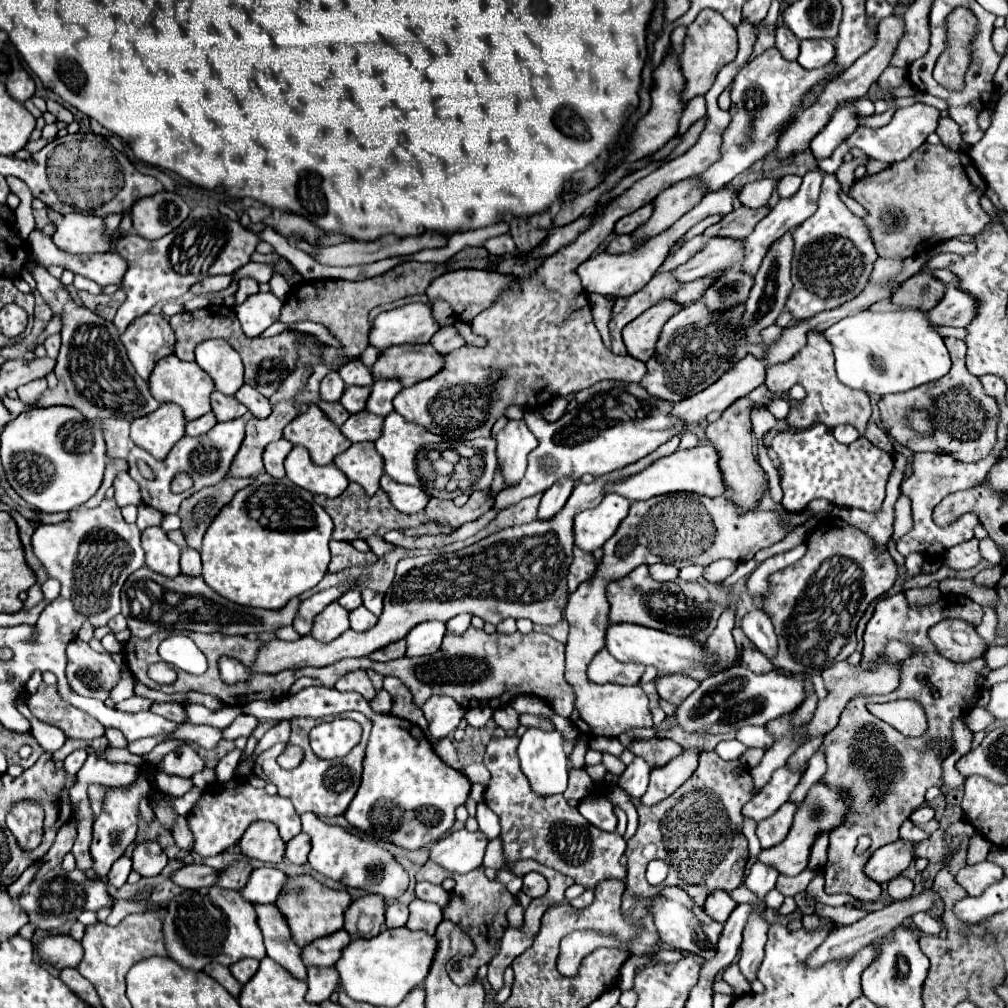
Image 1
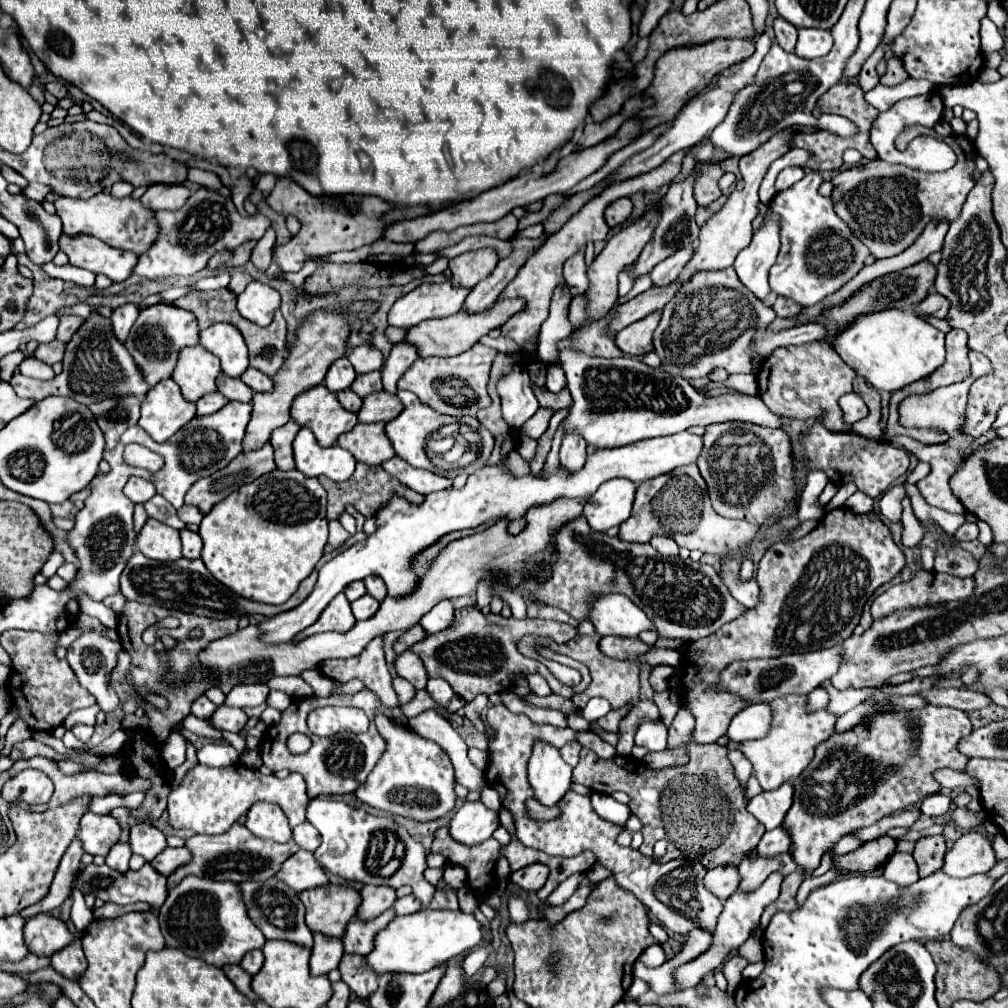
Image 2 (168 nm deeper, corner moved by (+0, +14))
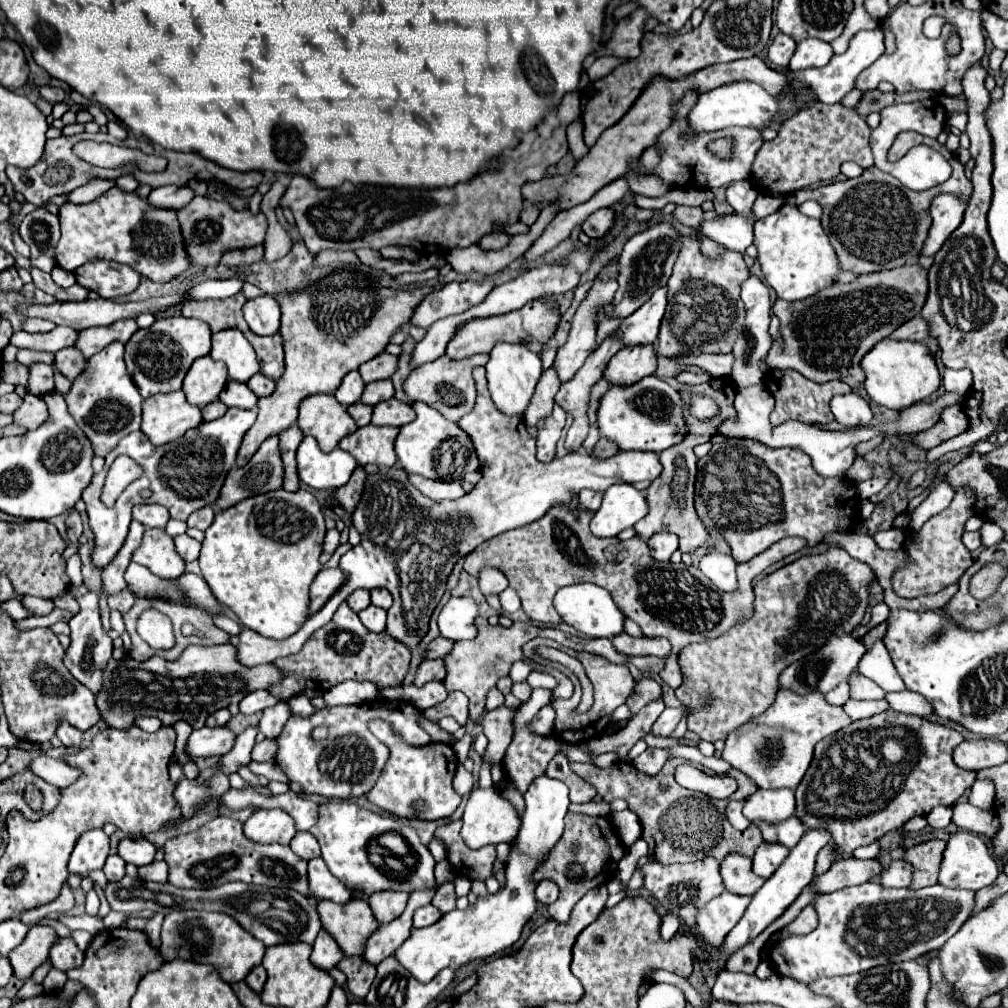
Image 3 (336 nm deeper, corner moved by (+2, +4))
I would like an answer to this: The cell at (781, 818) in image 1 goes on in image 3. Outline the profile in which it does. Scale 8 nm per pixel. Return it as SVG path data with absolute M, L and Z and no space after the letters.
M758 790L746 798L744 816L754 822L762 820L766 824L780 824L794 814L794 792L792 790Z

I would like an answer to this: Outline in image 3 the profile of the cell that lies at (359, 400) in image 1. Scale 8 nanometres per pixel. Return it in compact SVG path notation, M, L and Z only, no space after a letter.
M378 380L378 382L370 382L366 384L364 392L362 392L362 398L360 402L362 404L378 404L382 400L388 400L394 396L394 386L392 386L392 380Z

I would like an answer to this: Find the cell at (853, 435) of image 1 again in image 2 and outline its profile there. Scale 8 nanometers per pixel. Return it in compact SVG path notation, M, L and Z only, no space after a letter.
M854 392L844 394L844 396L840 398L840 408L842 408L844 420L846 420L848 424L854 424L854 422L866 418L866 414L868 414L868 406L866 406L866 404L862 402L862 398L860 398L858 394L854 394Z

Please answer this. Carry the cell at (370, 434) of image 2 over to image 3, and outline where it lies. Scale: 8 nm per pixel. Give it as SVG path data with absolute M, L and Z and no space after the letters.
M362 426L354 434L340 440L340 448L356 458L360 466L376 464L380 468L392 468L396 464L394 440L398 428L394 426Z

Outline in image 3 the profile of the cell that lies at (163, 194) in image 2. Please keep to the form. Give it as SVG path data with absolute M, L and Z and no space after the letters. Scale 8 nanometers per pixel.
M162 186L162 188L156 188L150 192L148 196L148 204L154 206L154 208L170 208L170 210L180 210L184 208L190 200L194 198L194 192L184 186L184 188L178 188L178 186Z

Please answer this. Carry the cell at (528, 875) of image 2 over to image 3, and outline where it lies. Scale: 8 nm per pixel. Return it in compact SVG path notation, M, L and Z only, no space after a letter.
M540 880L540 882L536 884L534 894L536 894L536 900L538 900L538 902L542 902L542 904L552 904L552 902L558 898L558 886L556 886L554 882L550 882L550 880Z

